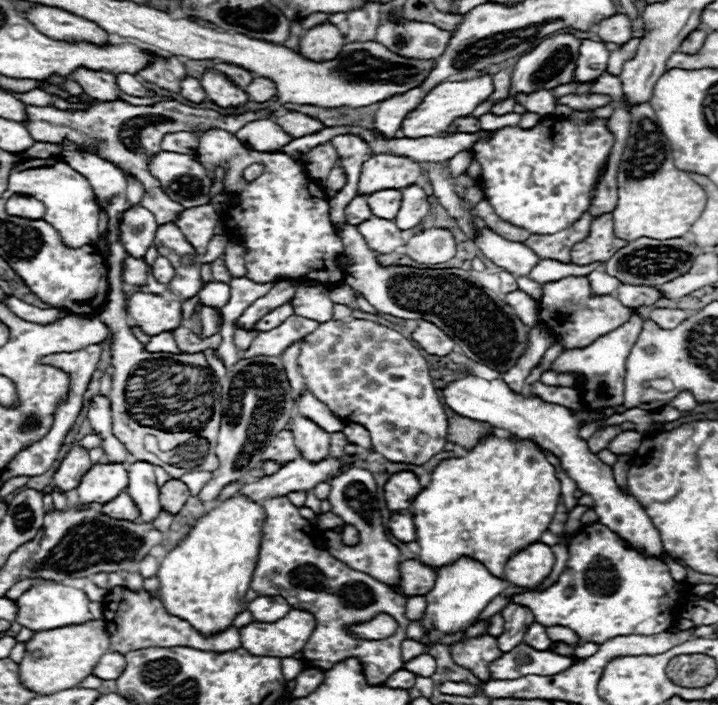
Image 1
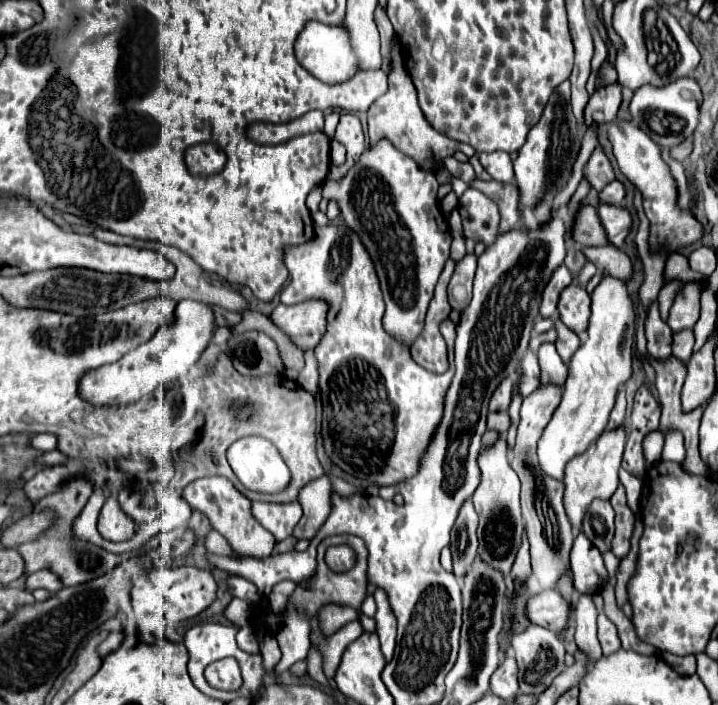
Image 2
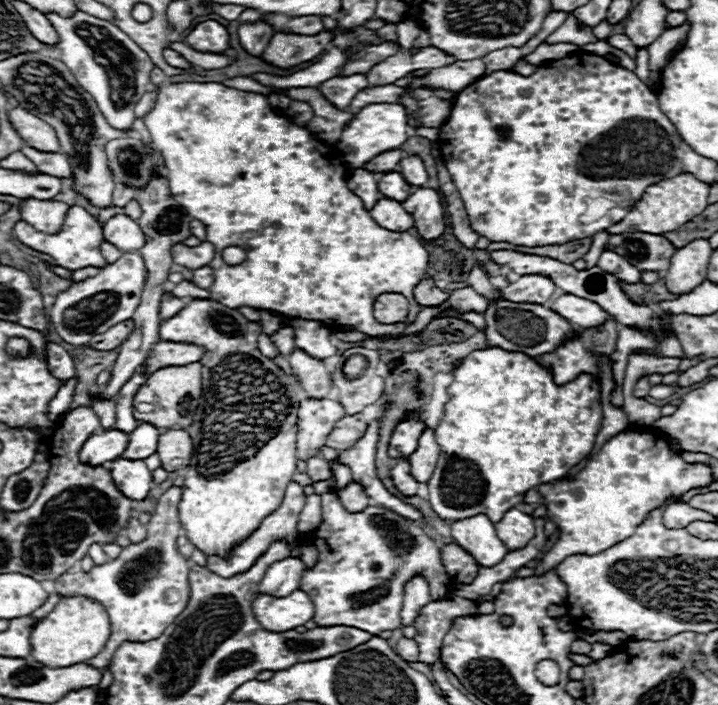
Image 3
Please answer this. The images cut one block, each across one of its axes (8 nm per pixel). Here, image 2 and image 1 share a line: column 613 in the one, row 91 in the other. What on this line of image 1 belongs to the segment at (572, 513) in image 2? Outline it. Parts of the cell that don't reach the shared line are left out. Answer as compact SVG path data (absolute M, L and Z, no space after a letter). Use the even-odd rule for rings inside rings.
M484 74L484 76L478 76L478 78L470 78L470 80L460 80L460 82L442 82L434 90L430 90L426 94L426 98L422 100L422 104L414 112L410 112L404 118L402 132L408 138L436 136L440 132L448 130L454 124L454 120L472 114L474 108L478 104L486 102L492 92L494 92L494 82L492 82L492 76L490 74Z

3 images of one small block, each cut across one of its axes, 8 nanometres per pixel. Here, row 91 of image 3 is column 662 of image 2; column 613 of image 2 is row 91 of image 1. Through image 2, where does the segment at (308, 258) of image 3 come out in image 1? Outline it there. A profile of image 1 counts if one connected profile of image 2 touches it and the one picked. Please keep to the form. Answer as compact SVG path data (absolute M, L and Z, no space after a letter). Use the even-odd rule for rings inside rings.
M118 74L116 80L118 80L118 88L124 94L130 94L130 96L152 96L152 92L146 92L144 84L138 82L136 76L132 76L132 74Z

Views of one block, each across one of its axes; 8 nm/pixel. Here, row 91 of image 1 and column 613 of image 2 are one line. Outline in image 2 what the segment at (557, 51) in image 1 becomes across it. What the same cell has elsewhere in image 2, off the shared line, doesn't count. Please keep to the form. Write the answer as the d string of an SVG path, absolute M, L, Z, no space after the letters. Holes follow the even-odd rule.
M594 500L588 508L588 514L584 518L582 532L594 546L604 554L612 548L612 538L614 538L614 510L610 502L604 500Z

